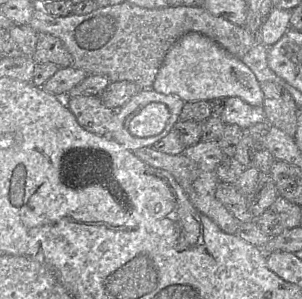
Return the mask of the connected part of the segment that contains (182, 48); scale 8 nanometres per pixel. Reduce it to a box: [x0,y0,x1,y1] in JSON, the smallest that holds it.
[151,31,264,107]

